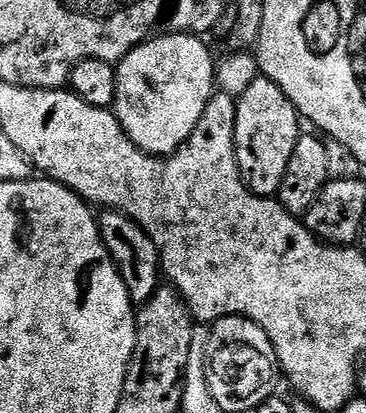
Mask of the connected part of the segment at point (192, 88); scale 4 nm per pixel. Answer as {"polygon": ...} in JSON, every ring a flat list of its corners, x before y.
{"polygon":[[170,32,158,34,138,44,123,60,116,65,118,81,113,113,122,124,122,129,133,140,141,152,152,156,171,156,182,143,196,130,196,122,204,114,210,97,216,91,216,58,210,53,203,37,189,32]]}

